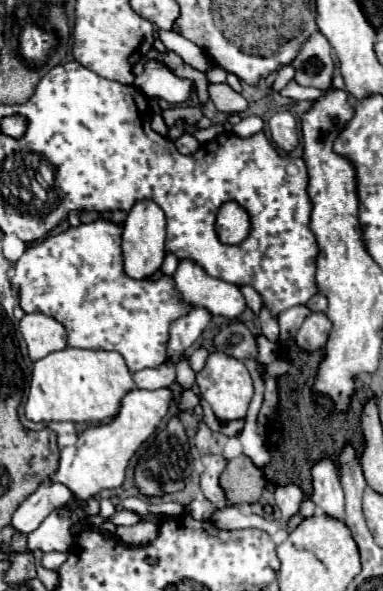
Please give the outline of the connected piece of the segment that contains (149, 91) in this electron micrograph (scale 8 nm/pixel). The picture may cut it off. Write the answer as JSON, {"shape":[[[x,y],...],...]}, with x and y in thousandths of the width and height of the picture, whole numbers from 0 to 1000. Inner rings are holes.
{"shape":[[[394,100],[379,107],[368,127],[352,130],[347,140],[379,164],[410,164],[446,178],[467,178],[499,164],[509,154],[509,140],[499,134],[457,127],[431,107]]]}

